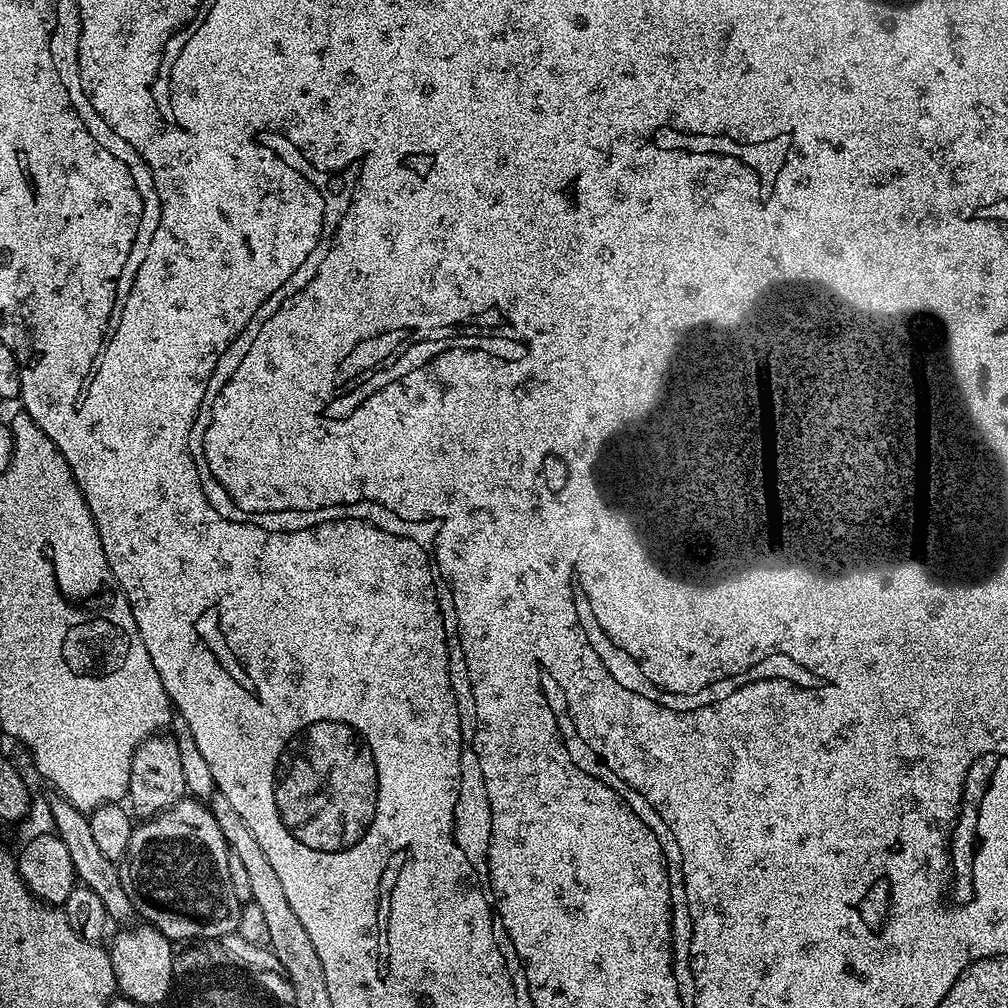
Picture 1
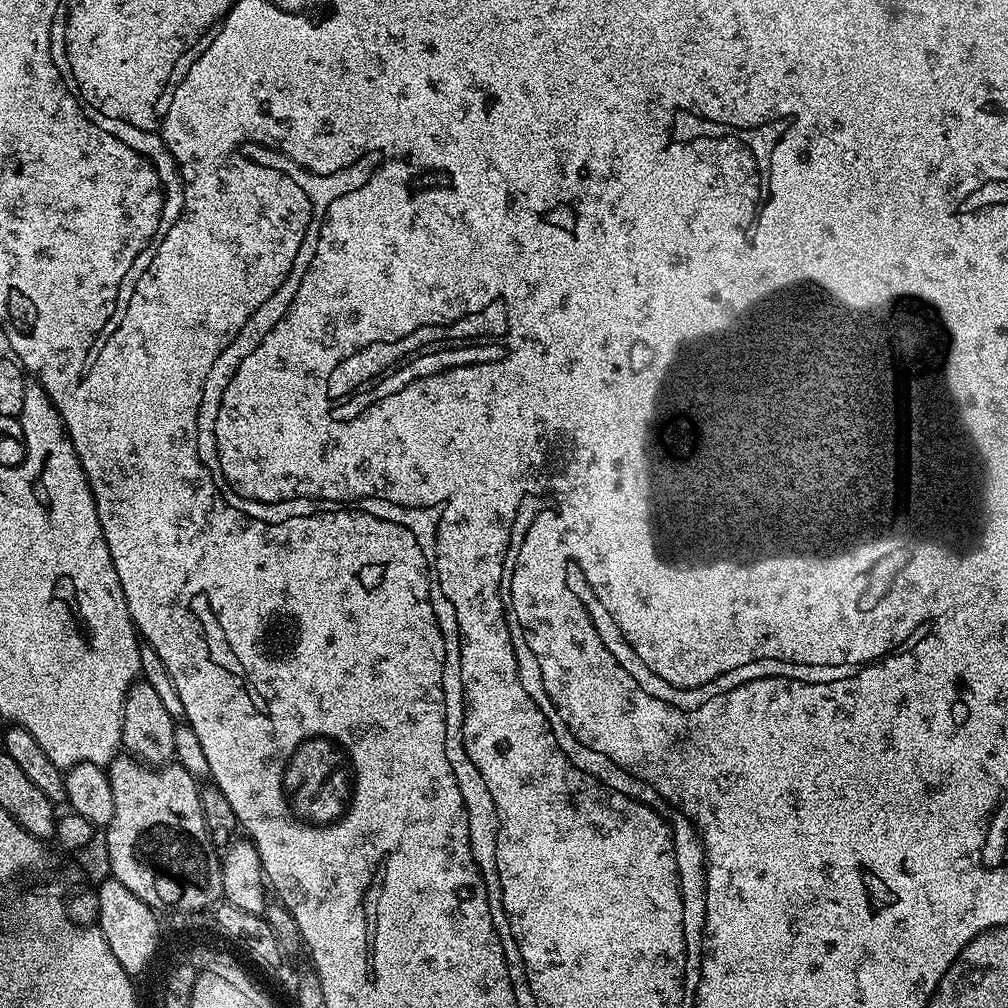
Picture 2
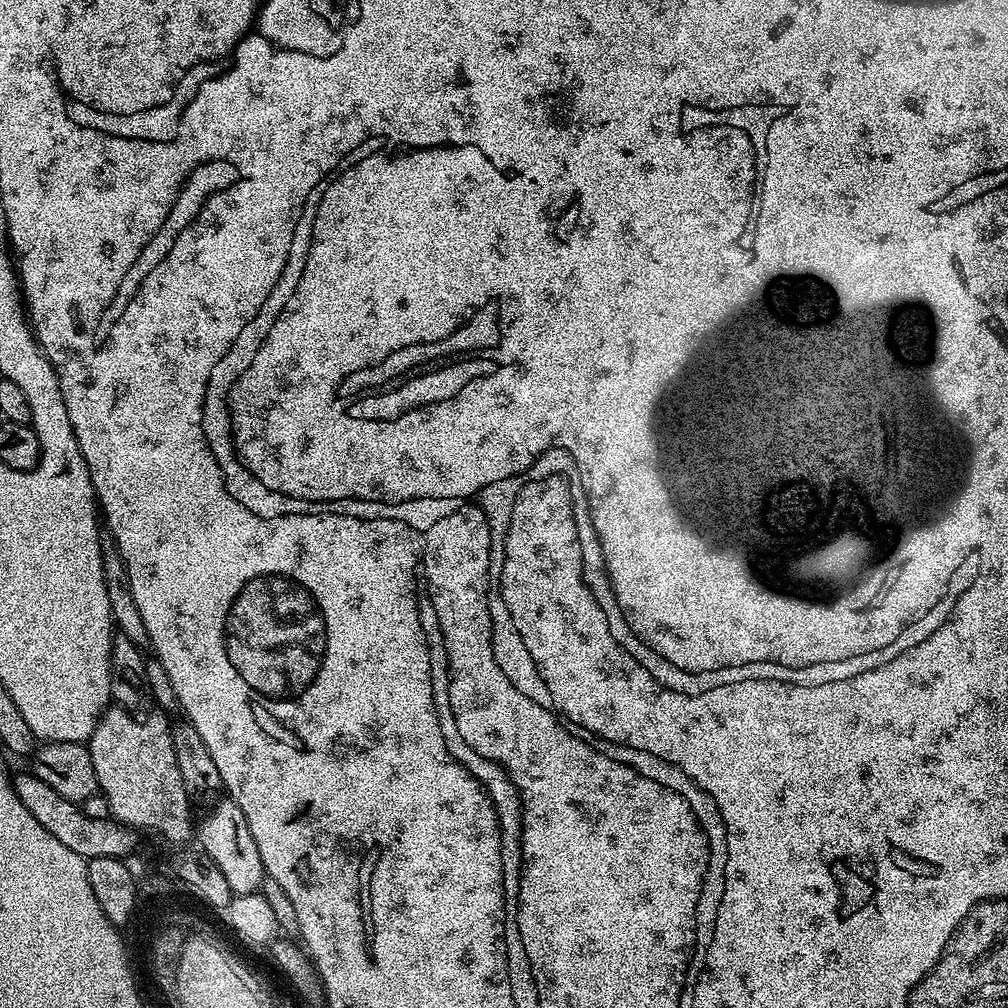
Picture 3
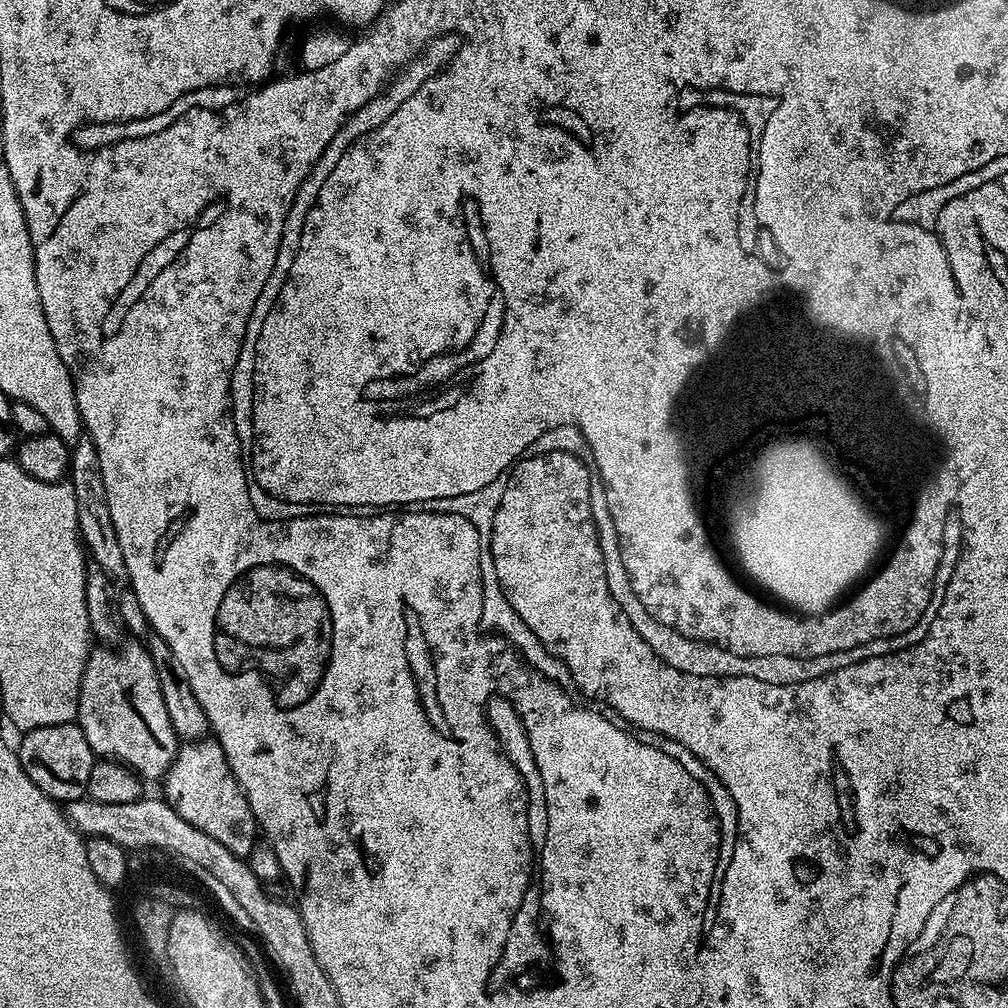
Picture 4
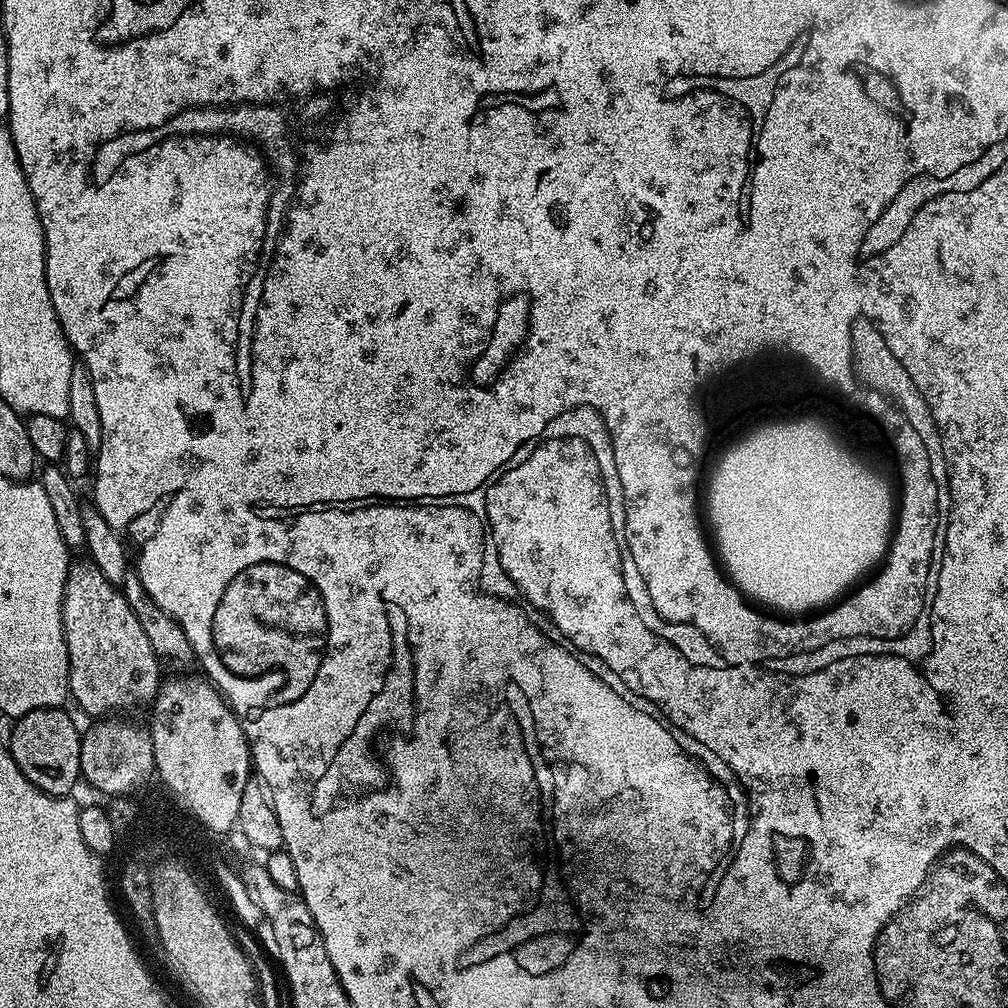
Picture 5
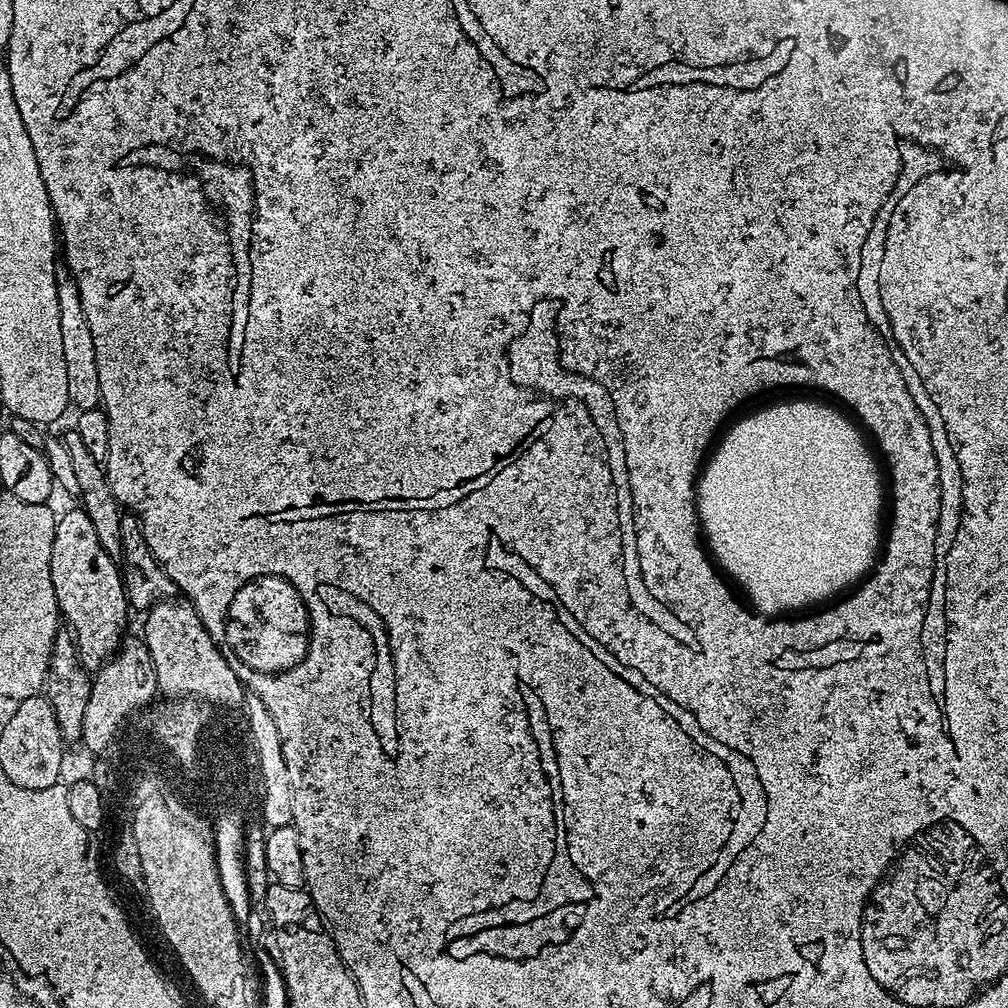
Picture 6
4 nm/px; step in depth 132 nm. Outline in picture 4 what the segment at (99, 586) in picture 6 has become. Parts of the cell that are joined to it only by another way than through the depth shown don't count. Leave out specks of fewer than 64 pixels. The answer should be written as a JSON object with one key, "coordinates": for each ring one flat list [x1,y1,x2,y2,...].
{"coordinates":[[124,642,117,648,96,646,89,651,75,723,86,734,93,754,131,768,144,782,163,781,178,751,178,737,170,726,170,714,166,714,158,670,154,670,148,649,140,642]]}

